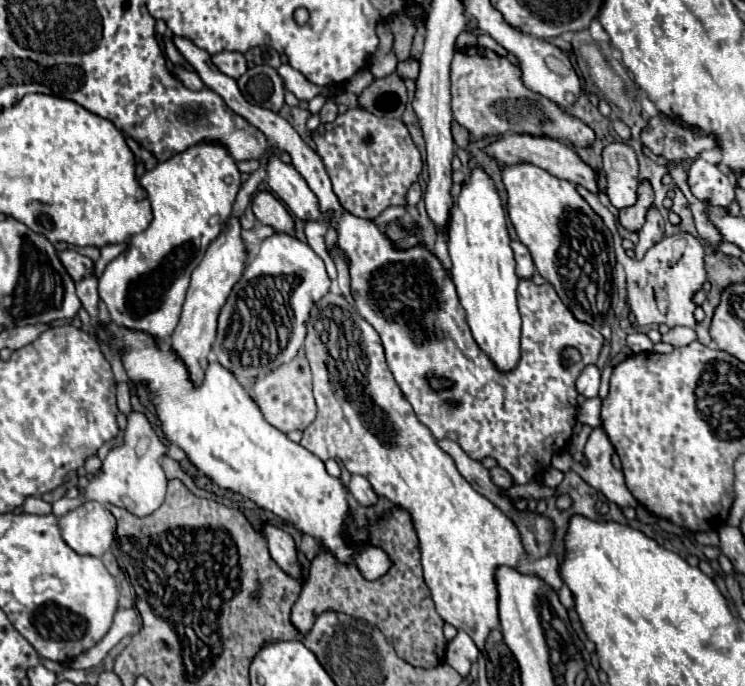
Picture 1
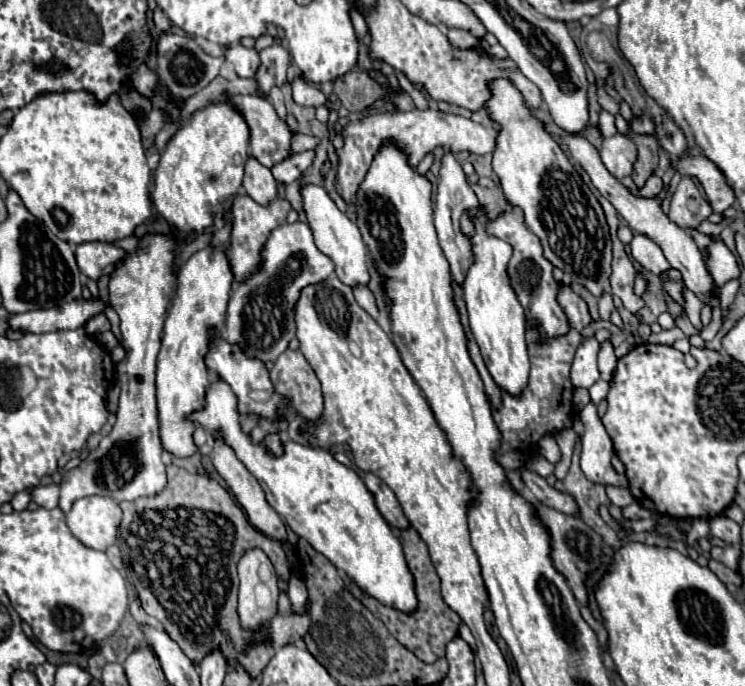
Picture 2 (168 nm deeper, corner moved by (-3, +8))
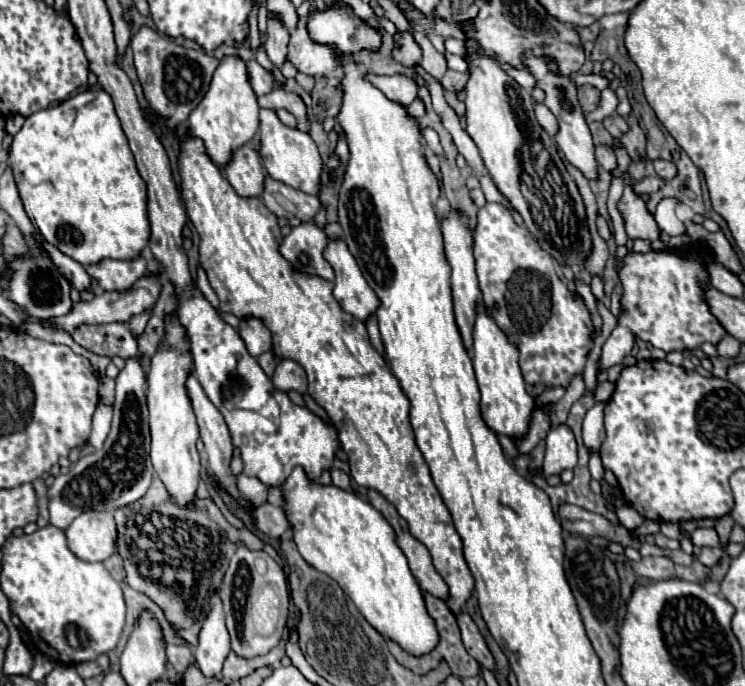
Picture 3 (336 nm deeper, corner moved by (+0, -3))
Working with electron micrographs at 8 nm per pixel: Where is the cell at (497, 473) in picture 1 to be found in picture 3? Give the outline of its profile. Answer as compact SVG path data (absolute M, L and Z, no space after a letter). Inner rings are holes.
M561 505L559 521L567 533L577 533L585 537L605 537L623 547L641 549L641 541L623 525L613 525L609 519L597 513L589 513L577 505Z

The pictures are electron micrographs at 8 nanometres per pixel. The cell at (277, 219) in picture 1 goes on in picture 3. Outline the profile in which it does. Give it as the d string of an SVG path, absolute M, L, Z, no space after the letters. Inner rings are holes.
M243 145L233 151L229 163L223 167L227 181L235 187L241 197L257 197L263 191L265 169L257 151L249 145Z

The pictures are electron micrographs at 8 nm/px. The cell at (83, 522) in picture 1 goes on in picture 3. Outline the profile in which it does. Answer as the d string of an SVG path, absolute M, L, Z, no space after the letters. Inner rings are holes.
M85 511L65 531L69 549L83 561L105 561L117 551L115 519L109 511Z

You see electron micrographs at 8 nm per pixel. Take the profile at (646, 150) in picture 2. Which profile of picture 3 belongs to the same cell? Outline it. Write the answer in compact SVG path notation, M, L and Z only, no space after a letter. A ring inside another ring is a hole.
M631 119L629 131L621 135L621 143L633 161L637 161L641 155L645 155L645 133L641 131L637 119Z

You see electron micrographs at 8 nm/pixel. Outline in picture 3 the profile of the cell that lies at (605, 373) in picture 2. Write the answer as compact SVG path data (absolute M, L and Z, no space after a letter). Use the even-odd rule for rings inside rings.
M697 243L693 251L689 253L679 253L675 249L663 249L663 251L647 251L647 253L637 253L637 251L629 251L621 261L619 261L619 281L621 281L621 315L617 319L617 325L613 329L613 333L609 335L609 339L603 345L603 355L601 355L601 369L603 373L599 375L599 383L607 379L607 369L611 365L621 363L627 355L631 355L631 349L635 345L635 339L643 339L649 341L653 347L671 353L671 351L693 351L697 347L701 347L705 341L717 345L727 331L723 329L723 325L717 321L717 317L711 313L707 299L705 299L705 291L701 285L709 283L709 273L707 273L707 265L713 261L713 253L709 251L707 245Z

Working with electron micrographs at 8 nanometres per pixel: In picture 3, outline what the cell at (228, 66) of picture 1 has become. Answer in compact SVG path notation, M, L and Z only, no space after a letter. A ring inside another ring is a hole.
M255 59L249 61L247 67L249 67L249 77L251 77L253 91L255 91L257 95L267 95L267 93L271 93L271 91L275 91L275 89L281 87L281 83L275 81L273 73L267 71L267 69L263 69Z

